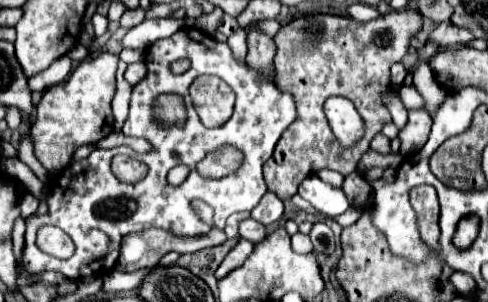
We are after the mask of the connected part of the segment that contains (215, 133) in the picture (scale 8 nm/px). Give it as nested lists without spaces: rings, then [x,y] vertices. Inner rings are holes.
[[[182,28],[170,38],[156,40],[148,52],[146,52],[146,68],[148,74],[134,86],[132,90],[132,102],[130,102],[130,116],[124,122],[124,134],[130,138],[144,138],[150,142],[152,150],[146,154],[140,154],[132,150],[130,146],[116,146],[110,150],[94,150],[88,158],[76,160],[68,164],[50,184],[48,196],[46,196],[46,214],[32,214],[26,218],[26,234],[24,234],[24,248],[20,254],[20,260],[16,262],[16,286],[30,286],[34,284],[34,276],[38,276],[44,270],[54,270],[64,274],[68,280],[78,280],[92,274],[106,274],[114,268],[118,256],[120,256],[120,244],[126,234],[142,232],[146,228],[162,228],[166,232],[172,232],[174,236],[200,236],[208,234],[212,228],[224,228],[226,218],[234,212],[252,210],[260,198],[266,194],[266,182],[262,176],[264,162],[272,156],[276,142],[280,140],[282,132],[290,126],[290,122],[296,118],[296,106],[290,94],[280,92],[274,84],[274,70],[270,76],[262,76],[260,72],[242,66],[232,56],[232,50],[228,44],[214,40],[212,36],[194,30],[194,28]],[[178,58],[188,58],[192,62],[190,70],[184,74],[172,74],[170,62]],[[200,74],[216,74],[222,78],[236,94],[234,114],[222,128],[206,128],[196,110],[192,108],[192,100],[188,94],[188,88],[192,80]],[[160,94],[176,94],[184,100],[186,106],[186,122],[182,126],[176,124],[164,124],[158,122],[152,114],[152,102]],[[222,146],[234,146],[244,154],[244,160],[240,168],[220,180],[206,180],[202,178],[194,168],[196,164],[208,156],[210,152],[222,148]],[[116,154],[130,154],[132,158],[148,164],[148,174],[144,180],[136,184],[120,182],[112,170],[110,160]],[[176,164],[184,164],[190,168],[188,178],[180,186],[170,186],[166,182],[166,176],[170,168]],[[192,200],[202,200],[214,210],[212,224],[206,224],[196,210],[192,208]],[[44,224],[54,224],[60,230],[64,230],[74,246],[76,252],[68,260],[60,260],[54,256],[44,254],[36,246],[36,232]]]

